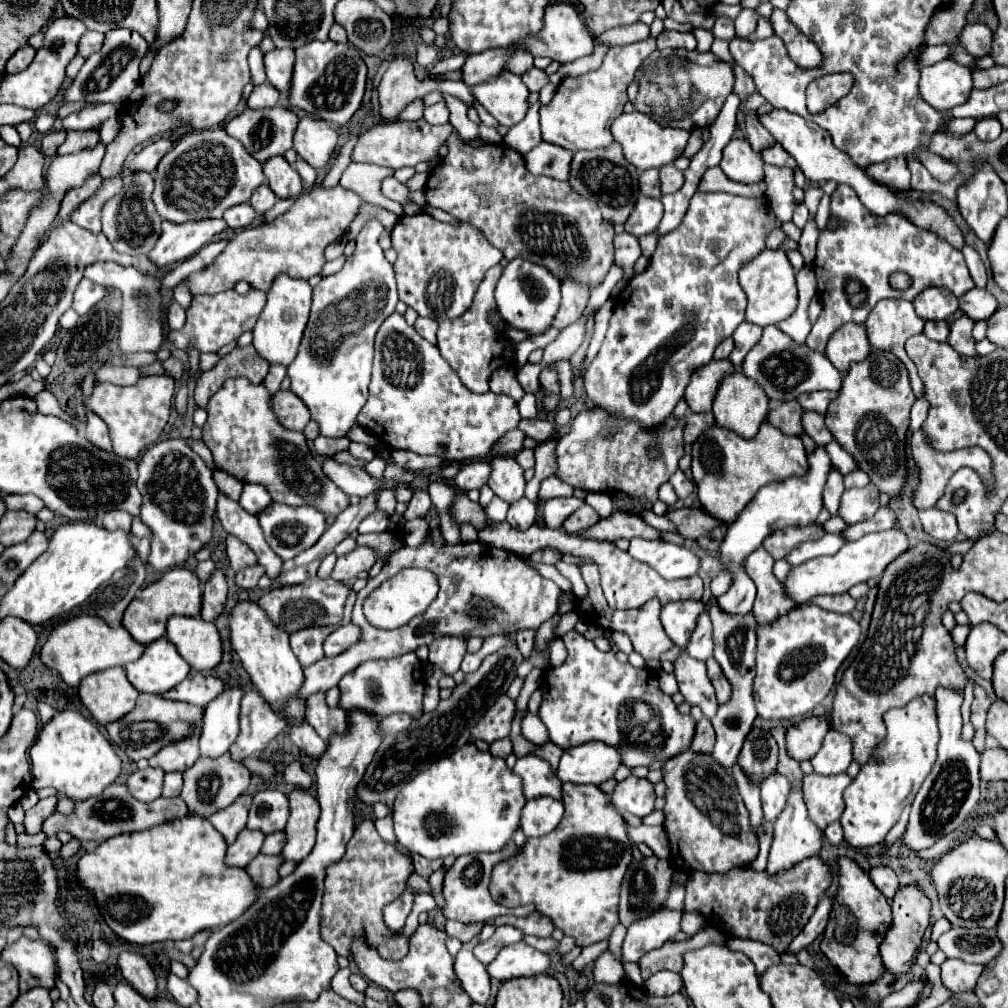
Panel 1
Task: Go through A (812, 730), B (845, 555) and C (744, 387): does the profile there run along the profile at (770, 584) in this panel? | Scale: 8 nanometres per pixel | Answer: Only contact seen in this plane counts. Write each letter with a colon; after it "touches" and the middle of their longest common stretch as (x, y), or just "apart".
A: apart
B: touches (788, 595)
C: apart

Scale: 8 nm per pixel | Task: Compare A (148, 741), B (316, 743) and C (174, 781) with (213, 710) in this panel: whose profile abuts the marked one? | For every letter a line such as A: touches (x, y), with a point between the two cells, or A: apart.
A: touches (202, 719)
B: apart
C: apart

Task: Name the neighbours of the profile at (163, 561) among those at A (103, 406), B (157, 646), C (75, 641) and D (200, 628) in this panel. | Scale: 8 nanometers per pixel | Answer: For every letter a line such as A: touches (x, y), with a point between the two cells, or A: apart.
A: touches (147, 448)
B: apart
C: apart
D: apart

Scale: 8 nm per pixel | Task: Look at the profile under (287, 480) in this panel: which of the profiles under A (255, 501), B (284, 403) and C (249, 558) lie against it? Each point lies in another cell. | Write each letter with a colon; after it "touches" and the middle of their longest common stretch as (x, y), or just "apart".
A: touches (263, 485)
B: touches (279, 420)
C: apart

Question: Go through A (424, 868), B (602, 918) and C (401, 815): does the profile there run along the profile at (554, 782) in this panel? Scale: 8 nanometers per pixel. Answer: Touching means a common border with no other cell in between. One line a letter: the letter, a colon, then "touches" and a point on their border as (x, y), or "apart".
A: apart
B: touches (561, 790)
C: touches (521, 783)

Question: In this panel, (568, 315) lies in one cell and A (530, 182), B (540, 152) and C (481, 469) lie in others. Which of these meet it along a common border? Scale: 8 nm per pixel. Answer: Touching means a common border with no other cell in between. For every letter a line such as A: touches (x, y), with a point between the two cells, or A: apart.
A: touches (577, 282)
B: apart
C: apart

